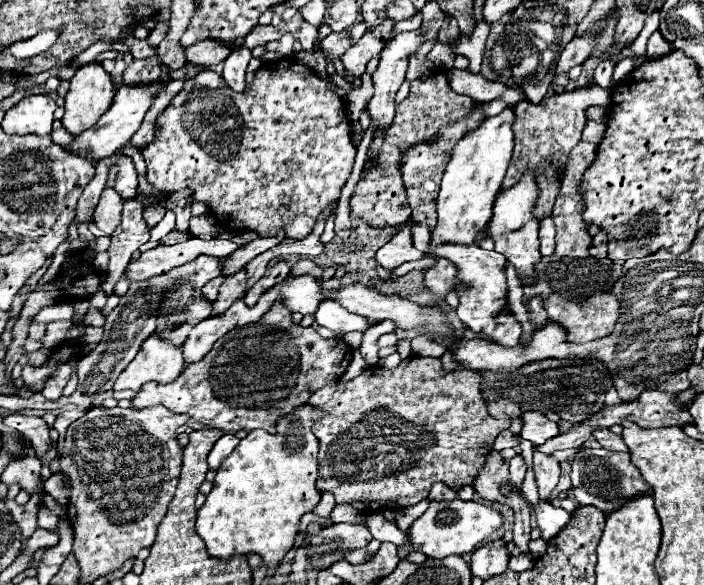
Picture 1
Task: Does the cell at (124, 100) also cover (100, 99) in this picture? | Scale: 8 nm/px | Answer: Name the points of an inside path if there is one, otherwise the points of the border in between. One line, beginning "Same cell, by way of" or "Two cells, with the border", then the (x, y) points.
Two cells, with the border (76, 135), (84, 133), (84, 130), (88, 130), (88, 128), (96, 125), (102, 114), (105, 114), (106, 110), (112, 105), (116, 88)

